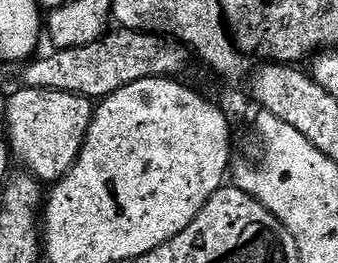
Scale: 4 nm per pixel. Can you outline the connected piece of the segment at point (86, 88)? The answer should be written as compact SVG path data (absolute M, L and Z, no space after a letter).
M115 29L93 44L32 60L25 67L22 82L28 88L63 90L99 101L141 79L183 76L193 61L192 52L178 42L165 43L158 37L155 33Z

